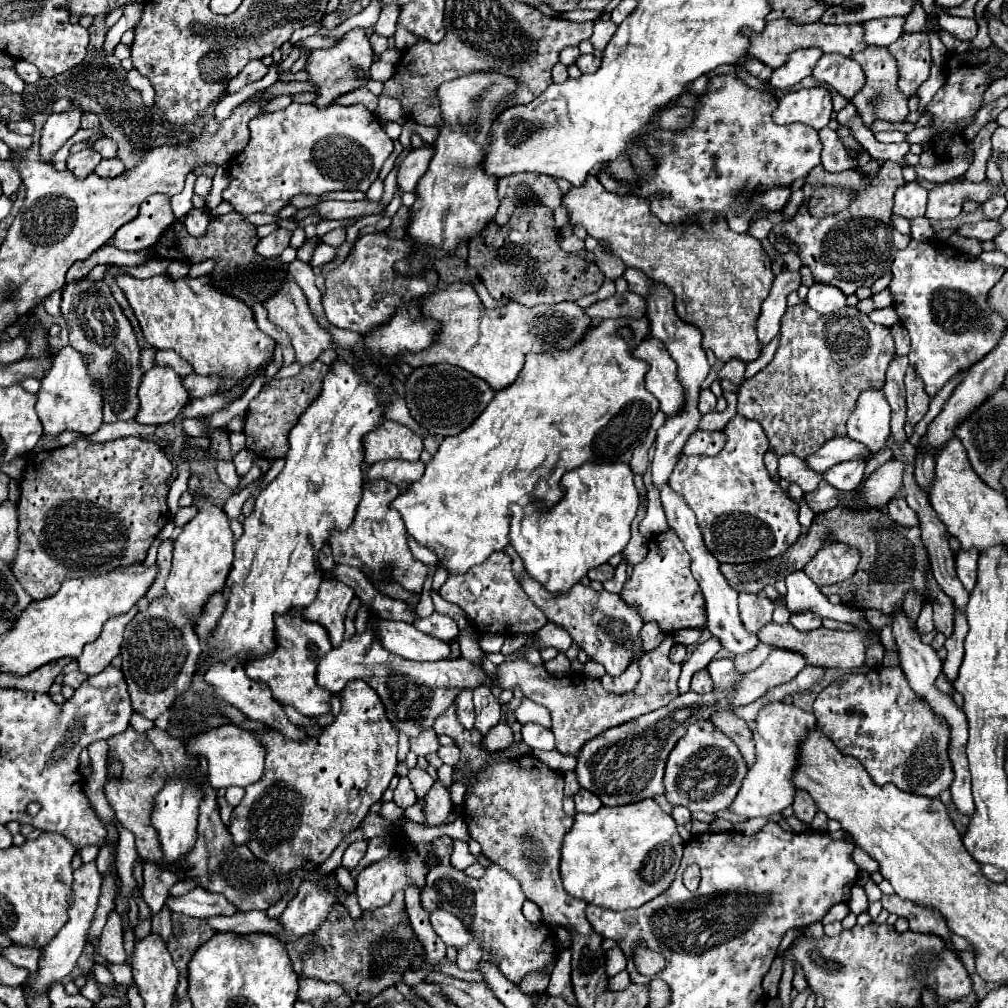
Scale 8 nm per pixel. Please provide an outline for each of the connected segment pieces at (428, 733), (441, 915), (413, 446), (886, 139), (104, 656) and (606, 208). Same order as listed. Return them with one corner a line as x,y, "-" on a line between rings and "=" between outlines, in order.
426,729
418,737
410,739
410,751
414,751
416,755
436,753
438,747
440,747
440,743
438,743
438,735
434,733
434,729
=
434,911
430,915
430,923
432,923
432,929
440,935
440,939
448,945
448,947
462,947
462,945
468,945
470,941
476,939
476,935
472,931
466,929
466,925
454,917
452,913
448,911
=
384,421
378,429
366,435
366,463
380,463
388,459
418,461
422,453
422,437
396,421
=
901,131
877,132
874,136
882,143
900,143
905,140
906,133
=
138,607
130,609
130,613
124,613
120,617
110,617
110,621
106,621
98,641
86,645
82,657
76,659
78,671
82,671
86,675
98,675
118,655
124,627
130,623
130,619
136,613
138,613
=
588,175
584,185
570,187
562,197
562,207
568,209
568,217
572,225
582,225
590,237
610,249
610,255
616,255
624,261
626,267
634,267
644,271
652,281
672,289
676,301
676,313
682,321
696,325
702,331
702,345
712,349
714,355
722,361
730,361
732,357
750,363
760,355
760,343
756,339
756,319
760,315
760,305
770,293
770,285
774,275
770,271
770,259
762,249
762,243
748,233
734,233
728,229
726,219
714,219
710,213
698,217
694,225
664,225
658,217
650,213
650,203
636,193
618,195
606,191
596,175

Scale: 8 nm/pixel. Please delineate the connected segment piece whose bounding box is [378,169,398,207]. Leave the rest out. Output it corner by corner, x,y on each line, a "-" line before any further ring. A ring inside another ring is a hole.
392,169
390,173
388,173
388,177
384,179
384,195
382,195
382,199
378,201
382,207
386,207
390,201
392,201
392,197
394,197
394,193
396,193
396,169

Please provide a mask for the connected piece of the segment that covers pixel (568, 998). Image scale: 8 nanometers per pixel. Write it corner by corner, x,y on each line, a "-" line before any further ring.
560,953
556,959
556,967
552,971
550,977
550,985
548,985
548,993
552,997
562,997
566,1003
576,1005
576,997
572,991
572,981
570,981
570,953

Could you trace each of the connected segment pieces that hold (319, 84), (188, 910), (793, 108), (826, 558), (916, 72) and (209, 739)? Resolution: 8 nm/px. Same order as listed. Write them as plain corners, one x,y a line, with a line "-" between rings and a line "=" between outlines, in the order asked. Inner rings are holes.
352,29
348,31
336,45
328,47
328,49
314,49
308,53
306,57
306,73
310,75
310,83
316,87
316,97
314,97
314,105
318,109
332,105
338,97
360,89
368,83
370,79
370,65
374,61
374,51
372,45
366,37
364,29
=
196,887
182,897
170,897
166,905
176,913
202,917
202,919
238,913
238,909
234,909
234,905
230,905
230,901
226,901
220,893
208,893
202,887
=
824,87
798,89
778,97
778,109
772,113
774,123
804,123
820,131
828,125
832,113
832,97
=
832,533
824,535
824,543
814,555
808,565
804,565
804,573
818,585
834,585
840,581
846,581
854,575
860,561
858,549
854,545
846,545
842,541
836,541
=
926,31
902,33
888,49
898,63
898,89
910,99
930,75
930,43
=
232,723
222,725
222,727
214,727
214,729
198,735
196,739
188,741
186,749
194,757
204,755
208,759
208,781
214,789
230,787
230,785
248,787
248,785
258,783
262,779
264,759
266,759
264,745
260,743
260,739
252,731
248,731
244,727
238,727

